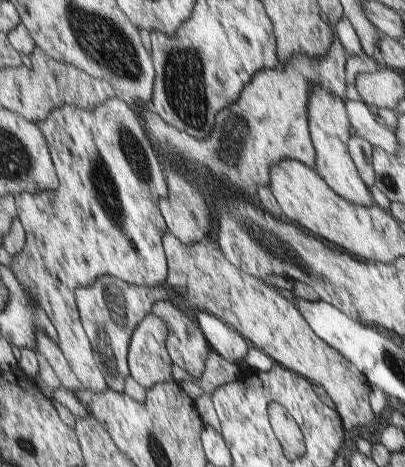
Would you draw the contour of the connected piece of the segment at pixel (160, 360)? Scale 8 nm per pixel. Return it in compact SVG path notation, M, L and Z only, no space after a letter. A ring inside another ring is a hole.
M148 315L147 319L133 332L130 338L127 363L129 373L146 390L154 387L156 383L170 383L172 376L172 362L170 352L167 350L167 341L170 338L170 328L167 322L157 315Z

